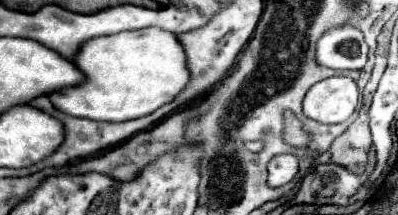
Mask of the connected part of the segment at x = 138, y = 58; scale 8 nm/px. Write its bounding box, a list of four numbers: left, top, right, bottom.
[51,28,189,122]

